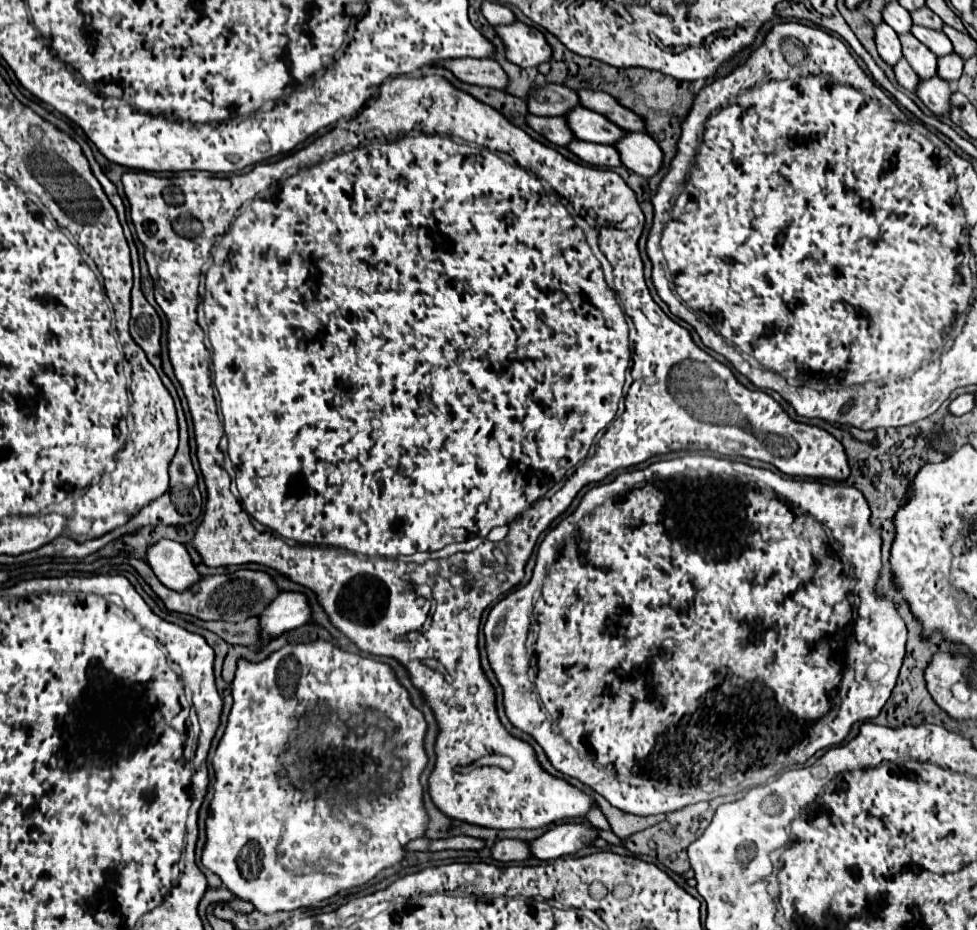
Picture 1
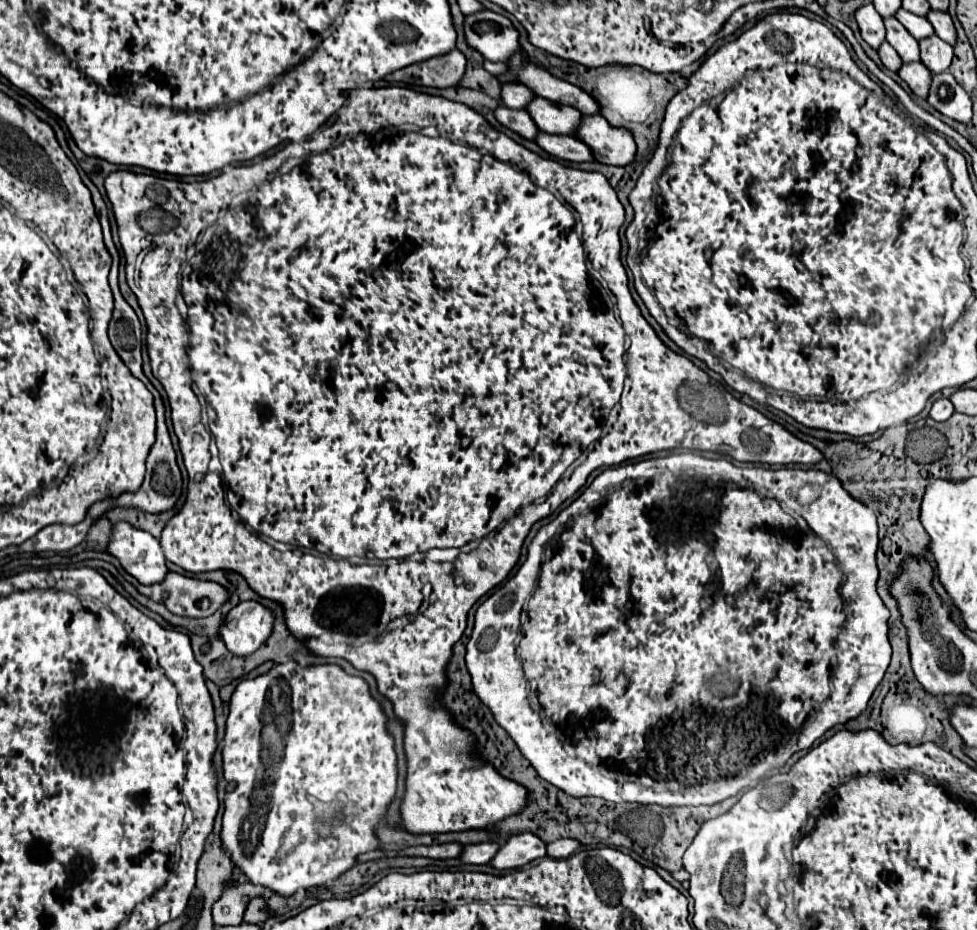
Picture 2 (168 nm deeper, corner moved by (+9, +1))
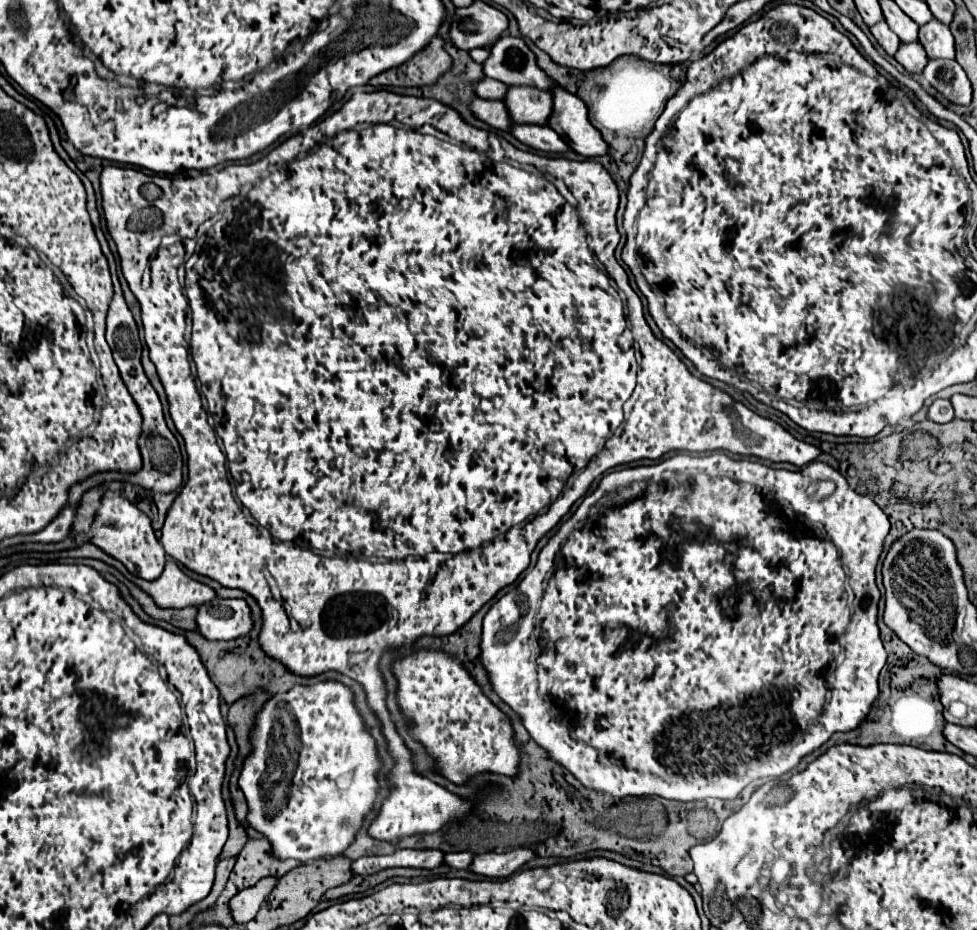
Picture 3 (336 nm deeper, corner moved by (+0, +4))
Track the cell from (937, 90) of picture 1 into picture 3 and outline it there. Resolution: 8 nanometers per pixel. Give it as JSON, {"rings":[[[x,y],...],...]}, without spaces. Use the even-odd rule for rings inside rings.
{"rings":[[[915,42],[915,44],[901,44],[899,52],[895,54],[895,60],[897,60],[909,74],[921,74],[929,58],[925,56],[925,50],[921,48],[921,44]]]}

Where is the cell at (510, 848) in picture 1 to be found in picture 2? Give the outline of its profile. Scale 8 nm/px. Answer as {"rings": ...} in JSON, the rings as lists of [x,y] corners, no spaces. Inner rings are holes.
{"rings":[[[488,841],[488,843],[476,843],[476,845],[464,845],[460,853],[460,861],[466,865],[484,865],[490,861],[492,853],[498,851],[498,843]]]}

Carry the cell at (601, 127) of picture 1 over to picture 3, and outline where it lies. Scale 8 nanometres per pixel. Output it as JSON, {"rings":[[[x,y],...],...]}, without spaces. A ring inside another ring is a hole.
{"rings":[[[511,86],[507,96],[505,96],[507,110],[513,118],[515,124],[549,124],[549,114],[553,112],[553,96],[549,92],[543,92],[539,88],[529,88],[529,86]]]}

